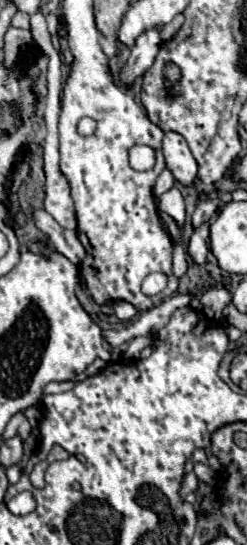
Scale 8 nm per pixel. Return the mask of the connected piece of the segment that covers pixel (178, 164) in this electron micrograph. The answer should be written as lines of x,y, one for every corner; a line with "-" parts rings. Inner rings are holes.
168,131
162,141
166,167
182,187
190,187
196,181
196,159
192,157
186,139
174,131

